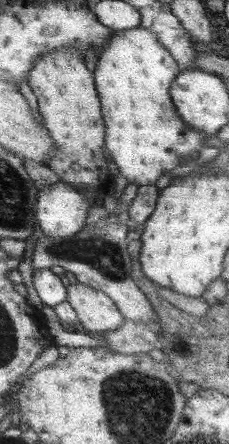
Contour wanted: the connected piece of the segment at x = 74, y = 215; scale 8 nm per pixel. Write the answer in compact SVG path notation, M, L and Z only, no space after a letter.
M65 181L43 186L38 218L41 229L49 236L71 237L88 225L91 205L87 196Z

